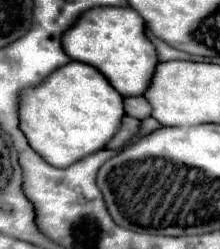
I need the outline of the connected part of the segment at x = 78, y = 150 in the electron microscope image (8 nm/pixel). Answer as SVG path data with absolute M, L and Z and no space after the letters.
M80 61L62 65L62 69L56 69L40 85L24 89L18 105L18 121L28 145L56 167L72 165L72 161L96 149L104 149L118 131L122 115L124 107L120 93L108 85L108 79L100 75L98 69Z

